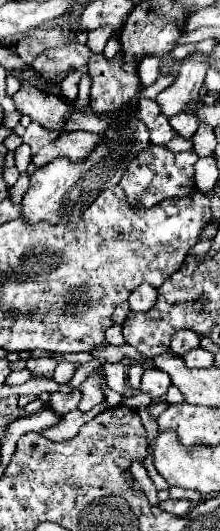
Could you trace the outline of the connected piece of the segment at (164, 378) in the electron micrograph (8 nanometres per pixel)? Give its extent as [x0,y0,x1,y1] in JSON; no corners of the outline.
[140,369,172,399]

